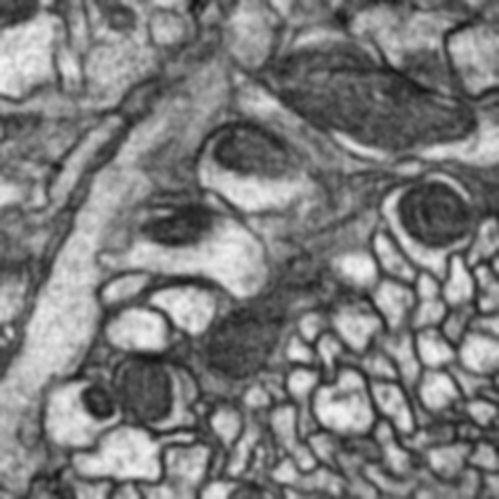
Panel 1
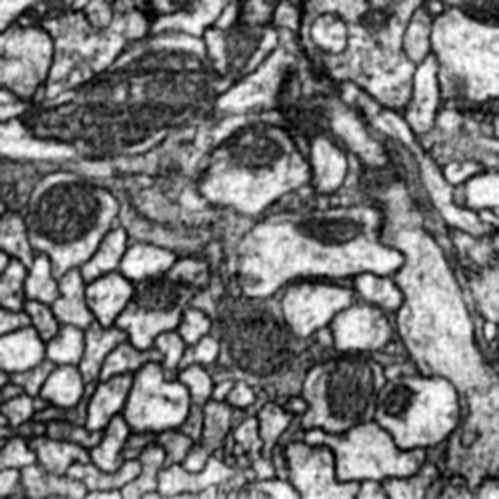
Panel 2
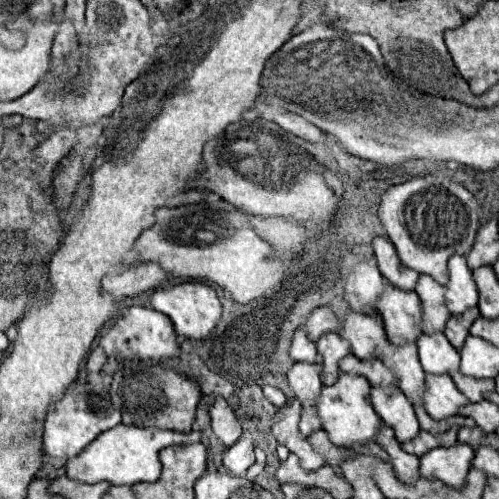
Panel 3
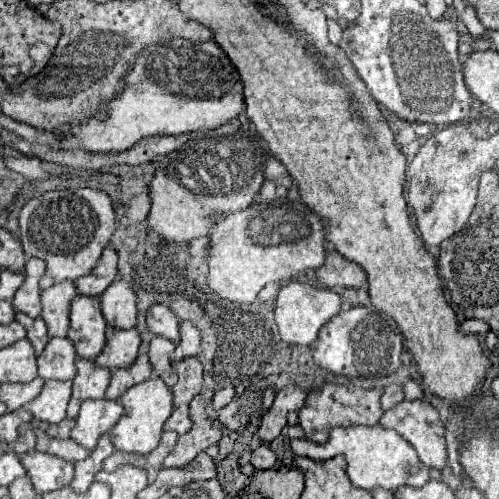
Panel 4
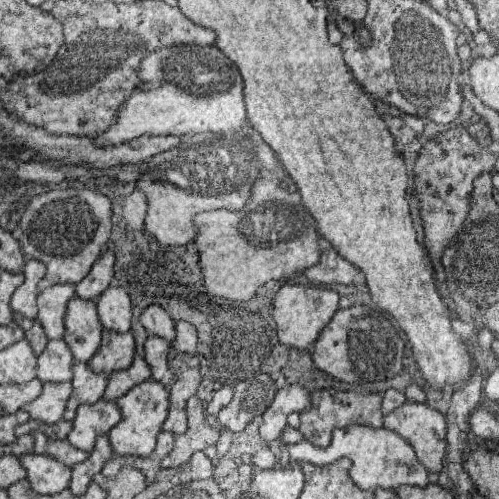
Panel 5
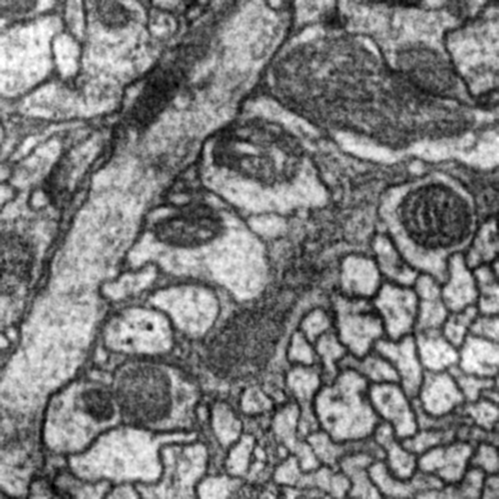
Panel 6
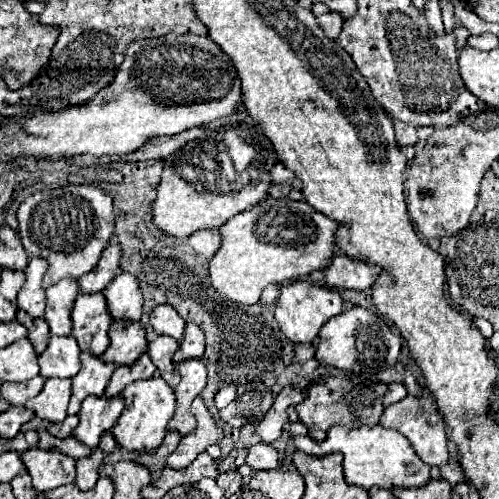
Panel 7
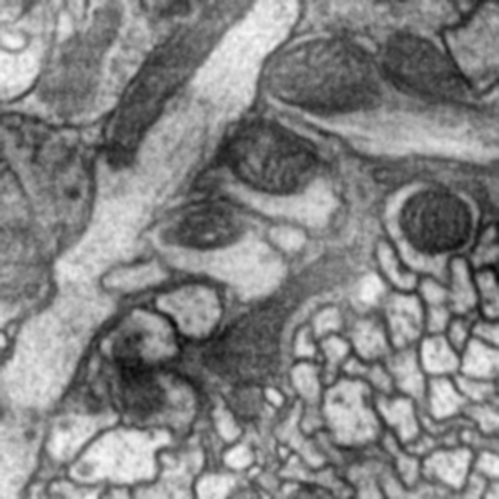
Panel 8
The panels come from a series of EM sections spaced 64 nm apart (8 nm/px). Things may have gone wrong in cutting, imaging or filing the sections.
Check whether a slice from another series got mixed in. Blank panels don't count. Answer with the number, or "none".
none

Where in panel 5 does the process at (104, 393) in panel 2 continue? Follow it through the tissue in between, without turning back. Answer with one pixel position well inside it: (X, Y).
(92, 421)

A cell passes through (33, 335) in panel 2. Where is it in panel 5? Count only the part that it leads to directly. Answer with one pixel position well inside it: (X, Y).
(16, 364)

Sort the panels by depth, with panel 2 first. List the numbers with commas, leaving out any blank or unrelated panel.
2, 1, 6, 3, 8, 7, 4, 5

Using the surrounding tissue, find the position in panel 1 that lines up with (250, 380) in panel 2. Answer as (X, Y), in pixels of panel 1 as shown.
(248, 380)

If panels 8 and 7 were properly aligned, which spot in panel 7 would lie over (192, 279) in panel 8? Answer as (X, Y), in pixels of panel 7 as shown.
(306, 279)

